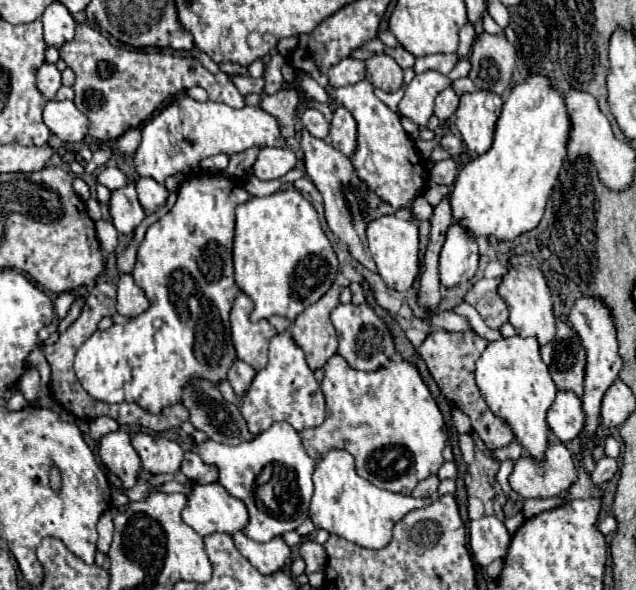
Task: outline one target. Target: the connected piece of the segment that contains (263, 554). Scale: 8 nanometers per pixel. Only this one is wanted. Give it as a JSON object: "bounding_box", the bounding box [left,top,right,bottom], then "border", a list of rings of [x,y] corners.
{"bounding_box":[233,532,291,574],"border":[[[235,532],[233,542],[237,550],[261,572],[261,574],[273,574],[281,570],[283,566],[291,564],[291,548],[283,542],[283,538],[273,538],[271,542],[255,542],[247,538],[245,532]]]}

